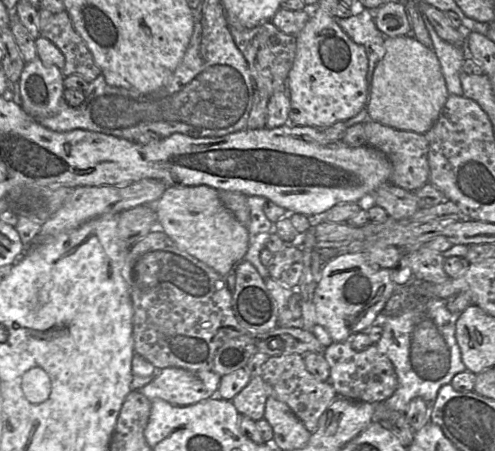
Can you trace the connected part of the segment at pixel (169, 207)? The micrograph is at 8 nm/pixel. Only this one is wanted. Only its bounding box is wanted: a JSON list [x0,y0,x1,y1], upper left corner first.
[154,186,248,277]

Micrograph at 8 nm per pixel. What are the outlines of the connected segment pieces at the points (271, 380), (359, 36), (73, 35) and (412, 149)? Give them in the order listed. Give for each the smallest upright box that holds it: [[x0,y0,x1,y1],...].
[[261,354,337,434],[336,9,386,87],[39,9,102,83],[364,119,429,191]]

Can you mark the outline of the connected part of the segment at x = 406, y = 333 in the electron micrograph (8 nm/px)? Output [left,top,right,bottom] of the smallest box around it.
[371,298,466,413]

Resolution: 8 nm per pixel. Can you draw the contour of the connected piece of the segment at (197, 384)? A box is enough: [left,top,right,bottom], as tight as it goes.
[138,367,220,406]

